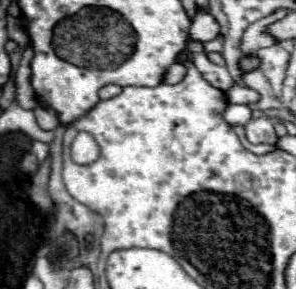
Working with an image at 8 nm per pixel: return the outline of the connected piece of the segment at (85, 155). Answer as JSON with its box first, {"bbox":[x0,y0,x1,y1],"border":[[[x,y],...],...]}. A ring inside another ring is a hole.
{"bbox":[71,135,99,165],"border":[[[89,135],[89,139],[75,139],[71,145],[71,157],[79,165],[93,163],[99,157],[99,145],[95,145],[95,141],[91,141],[91,135]]]}

